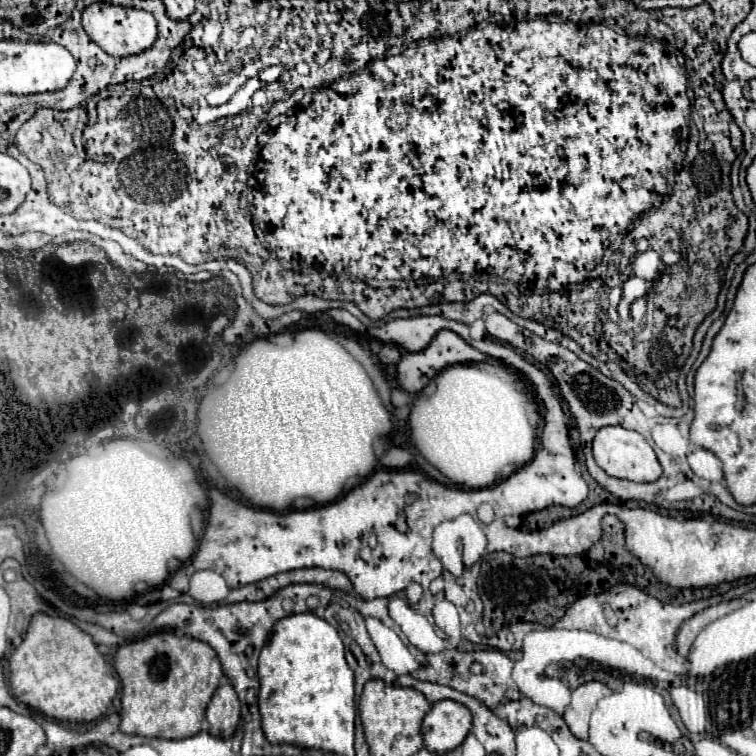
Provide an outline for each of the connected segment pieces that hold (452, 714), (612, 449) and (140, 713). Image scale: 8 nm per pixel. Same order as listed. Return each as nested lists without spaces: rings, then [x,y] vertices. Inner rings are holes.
[[[453,699],[433,703],[421,725],[425,747],[433,753],[445,753],[463,743],[471,731],[471,711]]]
[[[619,425],[617,427],[603,427],[597,431],[597,435],[593,439],[593,457],[595,457],[597,465],[607,475],[617,477],[617,479],[649,483],[649,481],[657,481],[663,475],[661,463],[657,461],[657,455],[653,451],[653,447],[645,441],[645,437],[637,431],[629,431]]]
[[[157,631],[133,643],[125,643],[113,657],[121,679],[121,731],[145,737],[185,739],[201,731],[201,709],[205,719],[207,703],[223,679],[217,653],[203,641],[179,637],[173,631]]]

